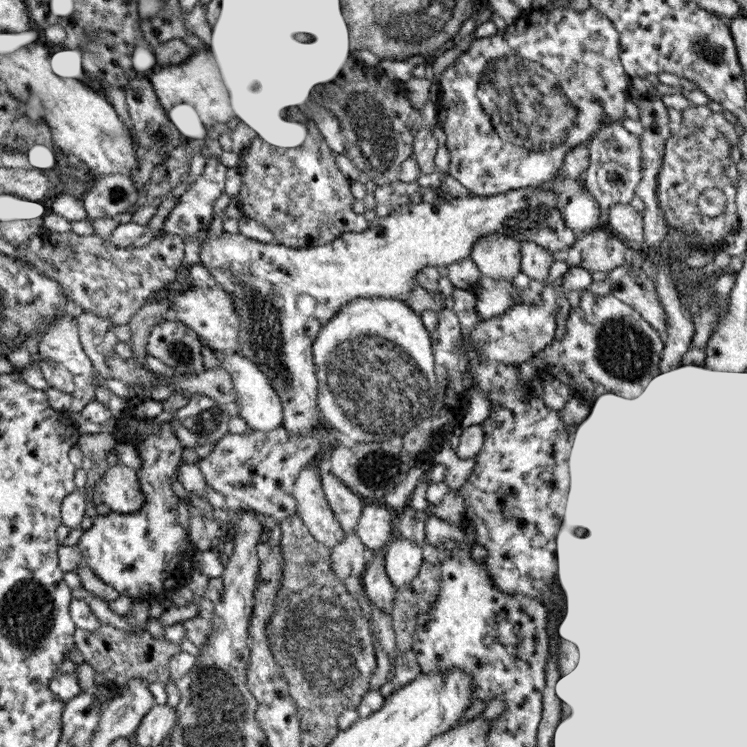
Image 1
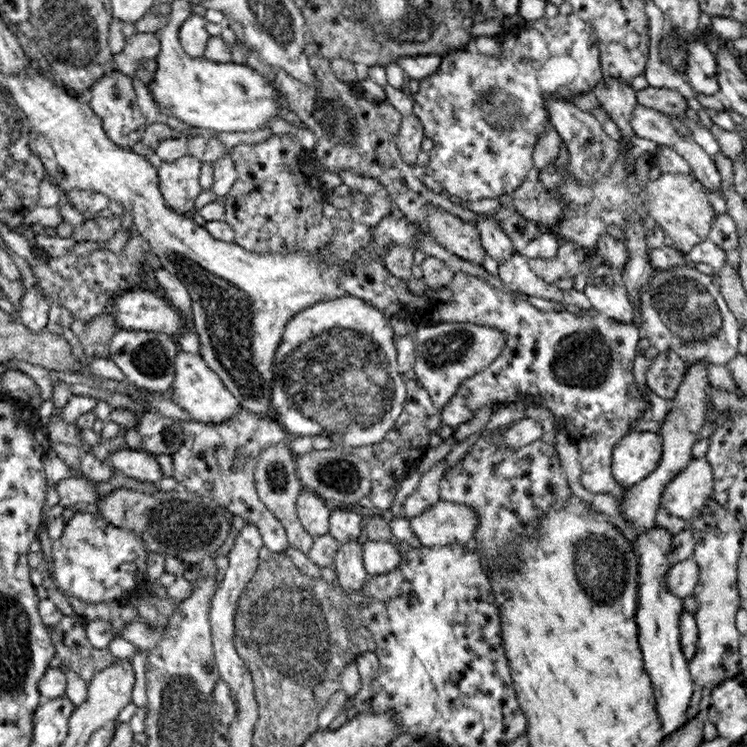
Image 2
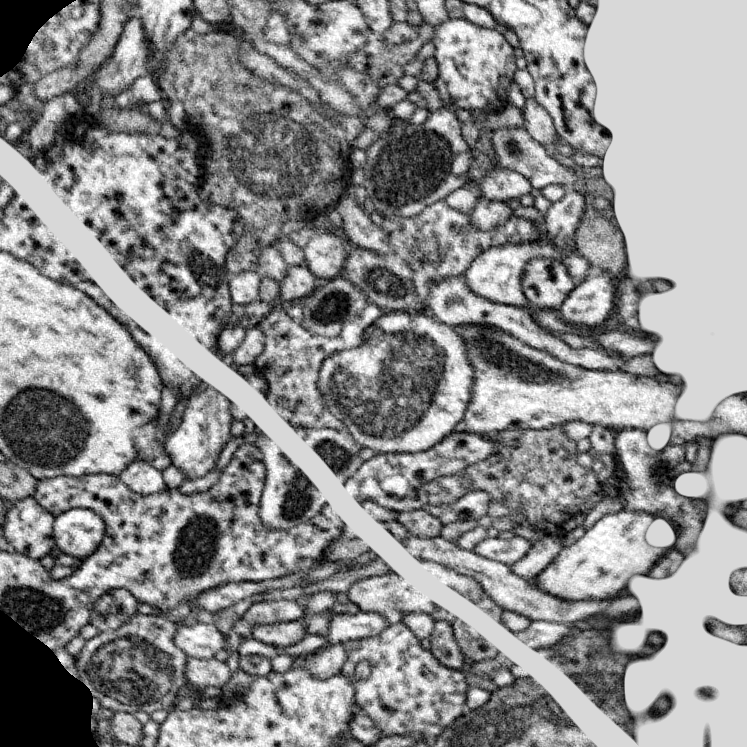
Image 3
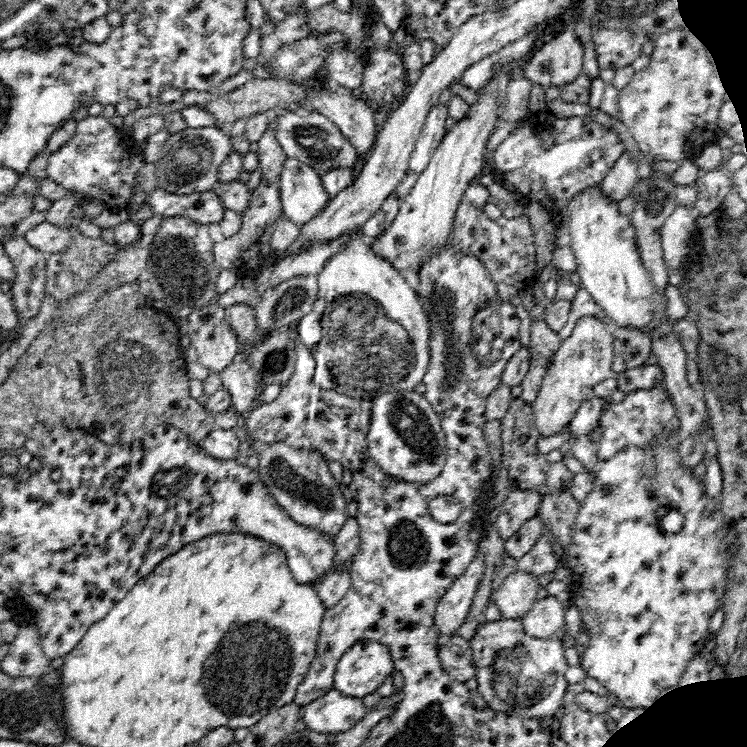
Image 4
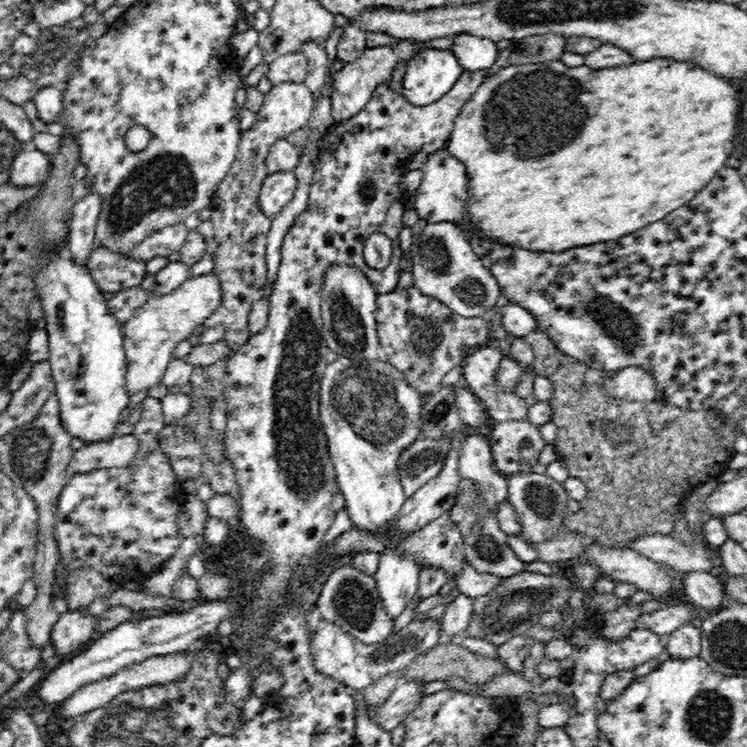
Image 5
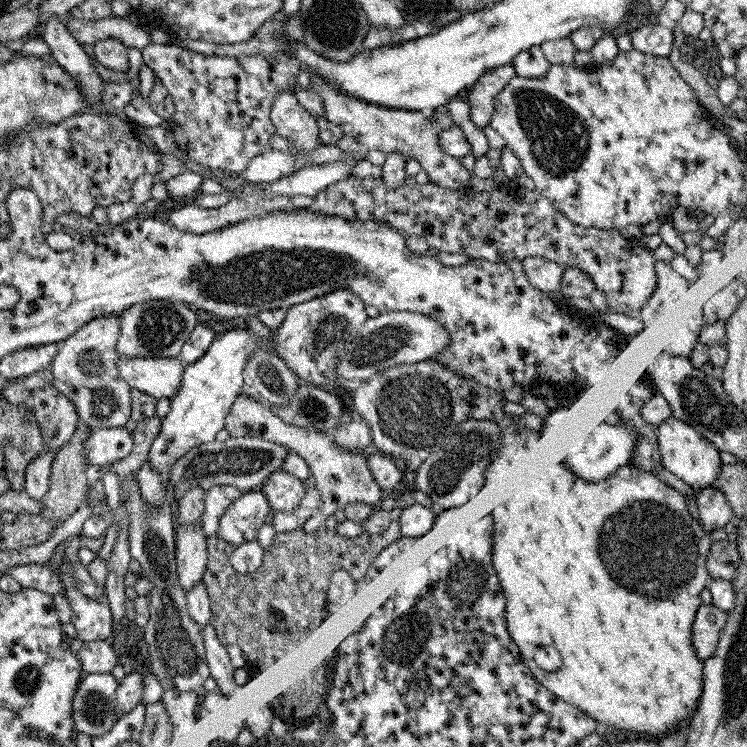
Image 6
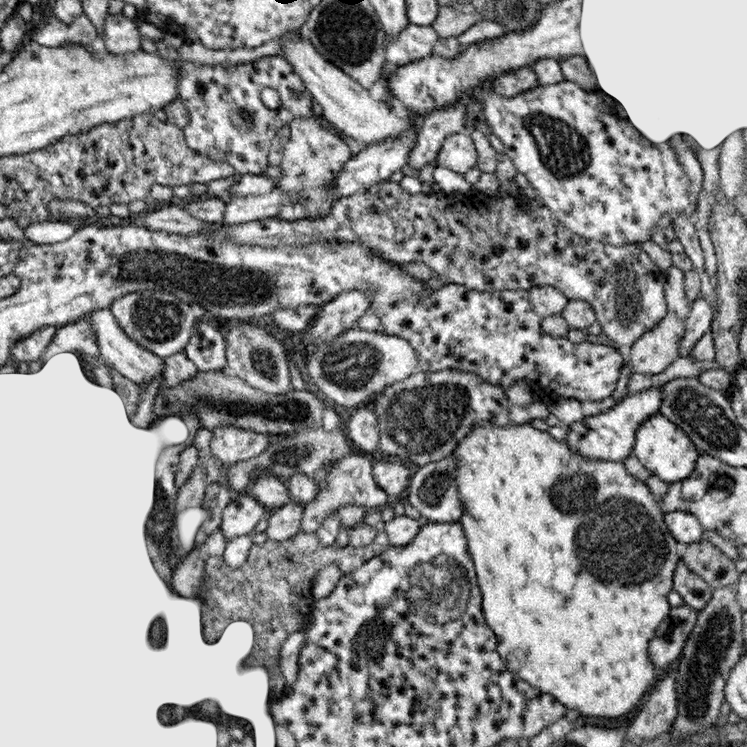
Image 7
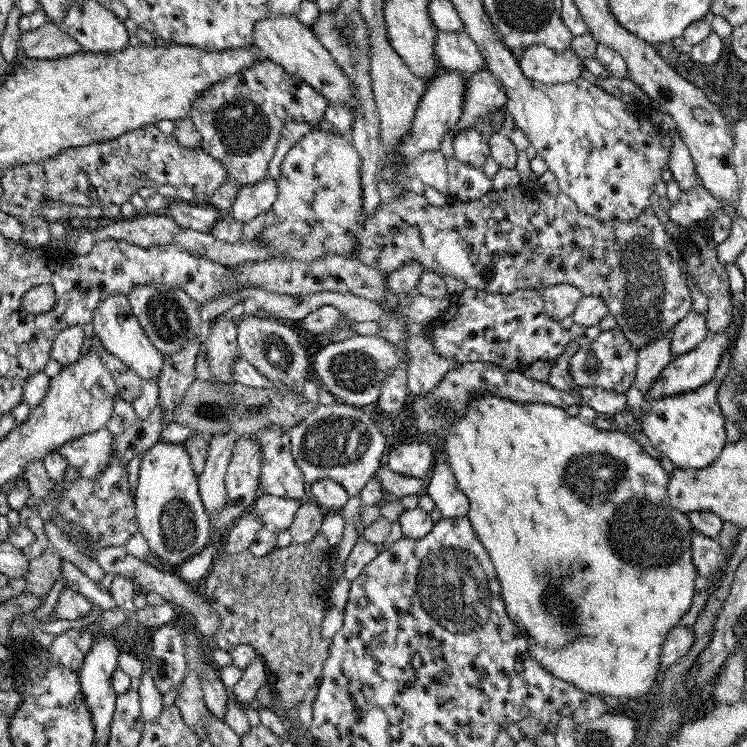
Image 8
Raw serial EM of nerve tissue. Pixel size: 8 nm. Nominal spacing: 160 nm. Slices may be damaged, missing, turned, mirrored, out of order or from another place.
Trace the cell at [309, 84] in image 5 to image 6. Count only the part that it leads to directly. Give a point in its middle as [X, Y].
[718, 306]

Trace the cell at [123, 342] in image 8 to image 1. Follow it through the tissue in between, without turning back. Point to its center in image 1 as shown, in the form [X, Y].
[260, 405]

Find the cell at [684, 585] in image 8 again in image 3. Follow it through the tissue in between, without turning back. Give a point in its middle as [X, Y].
[62, 388]

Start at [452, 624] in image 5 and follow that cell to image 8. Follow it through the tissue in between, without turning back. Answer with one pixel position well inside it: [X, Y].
[92, 454]

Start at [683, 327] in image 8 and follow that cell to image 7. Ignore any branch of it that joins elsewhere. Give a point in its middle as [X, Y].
[699, 324]

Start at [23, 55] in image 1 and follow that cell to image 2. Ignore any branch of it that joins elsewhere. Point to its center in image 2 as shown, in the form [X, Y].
[242, 301]

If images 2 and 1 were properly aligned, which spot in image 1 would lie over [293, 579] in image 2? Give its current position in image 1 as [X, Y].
[322, 574]

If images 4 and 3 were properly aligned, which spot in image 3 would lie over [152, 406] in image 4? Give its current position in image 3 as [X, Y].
[257, 202]

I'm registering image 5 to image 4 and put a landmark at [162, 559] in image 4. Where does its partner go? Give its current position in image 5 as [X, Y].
[615, 236]

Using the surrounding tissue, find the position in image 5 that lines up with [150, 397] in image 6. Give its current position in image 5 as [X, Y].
[413, 596]

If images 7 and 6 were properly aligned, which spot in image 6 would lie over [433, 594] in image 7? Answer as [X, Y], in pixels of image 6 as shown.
[458, 596]

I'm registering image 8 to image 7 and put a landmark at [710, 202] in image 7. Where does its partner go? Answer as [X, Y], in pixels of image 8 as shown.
[713, 177]

